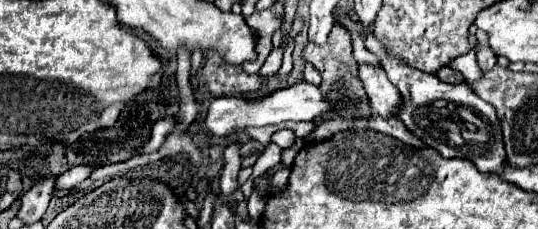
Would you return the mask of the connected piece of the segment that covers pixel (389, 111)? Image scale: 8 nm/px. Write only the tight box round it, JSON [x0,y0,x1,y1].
[358,64,400,118]

